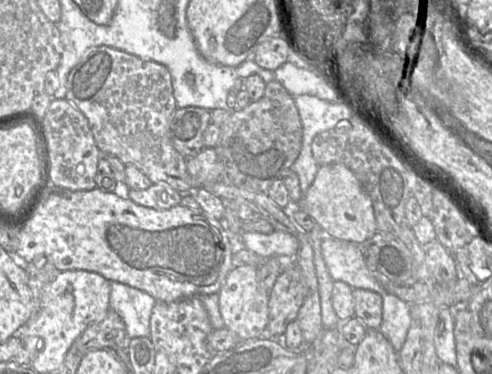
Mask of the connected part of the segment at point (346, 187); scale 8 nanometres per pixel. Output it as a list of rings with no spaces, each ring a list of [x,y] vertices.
[[[342,164],[319,166],[307,192],[293,205],[306,212],[329,236],[339,240],[363,244],[378,231],[369,195],[353,172]]]

